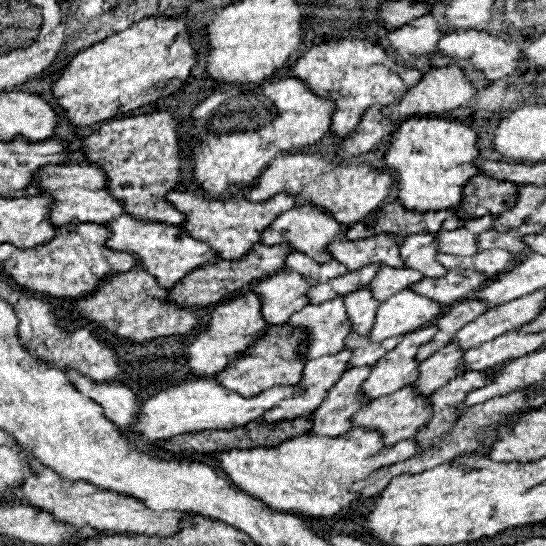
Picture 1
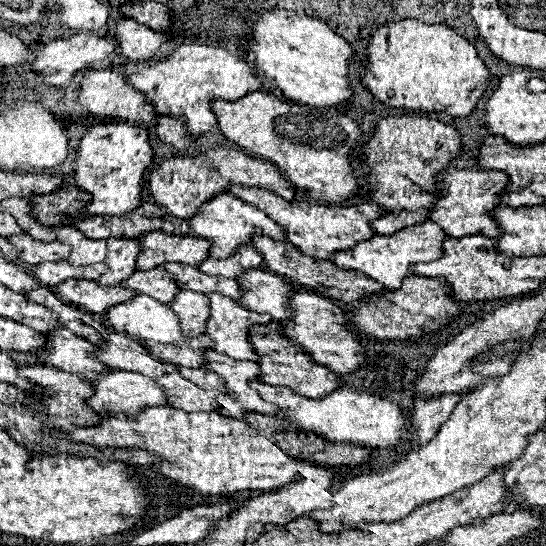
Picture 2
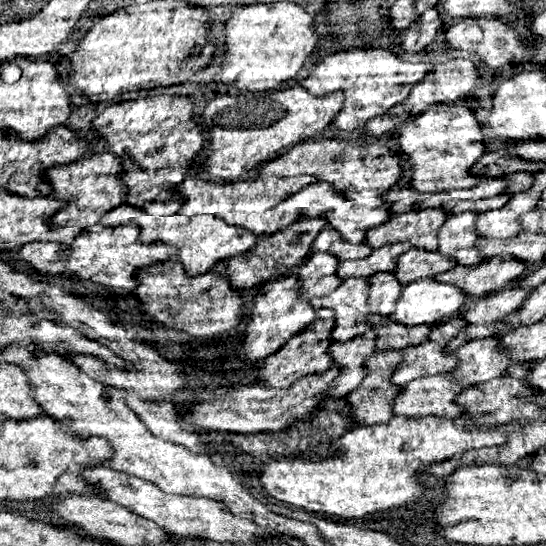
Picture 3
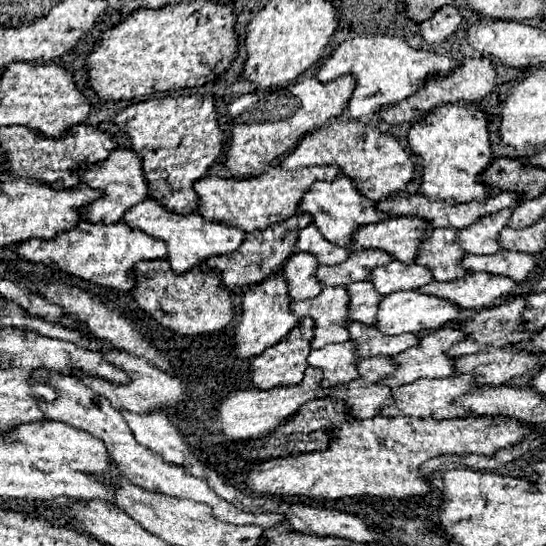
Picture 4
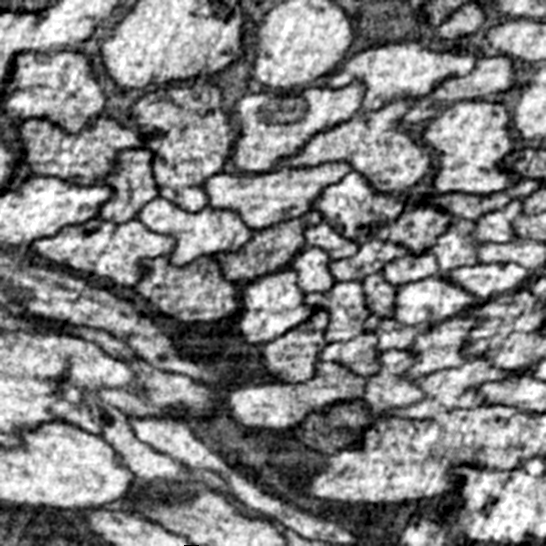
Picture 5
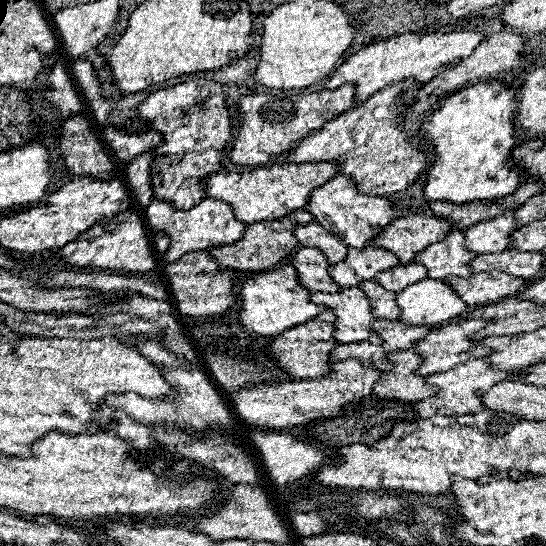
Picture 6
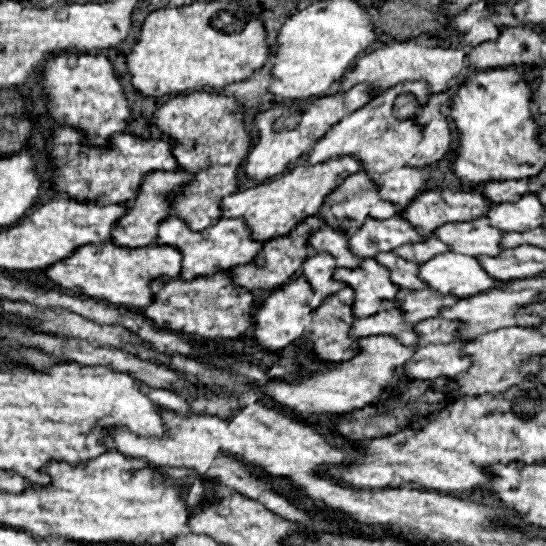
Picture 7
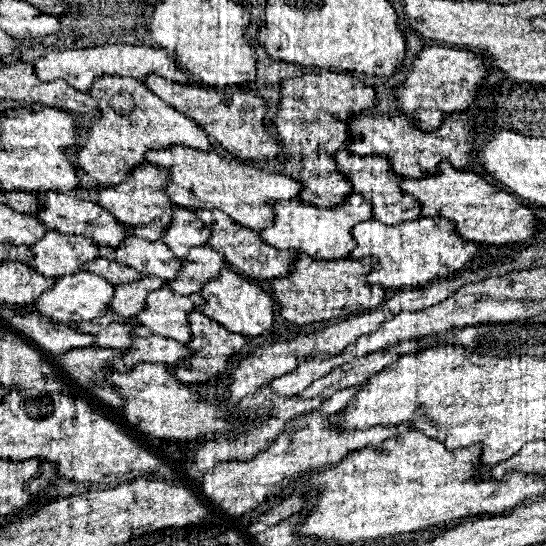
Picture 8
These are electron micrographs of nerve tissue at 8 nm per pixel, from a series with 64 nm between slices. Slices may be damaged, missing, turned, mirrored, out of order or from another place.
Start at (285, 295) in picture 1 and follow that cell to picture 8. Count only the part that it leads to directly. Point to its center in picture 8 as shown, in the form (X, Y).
(199, 266)

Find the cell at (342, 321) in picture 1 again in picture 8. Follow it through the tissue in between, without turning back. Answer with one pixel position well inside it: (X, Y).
(164, 314)

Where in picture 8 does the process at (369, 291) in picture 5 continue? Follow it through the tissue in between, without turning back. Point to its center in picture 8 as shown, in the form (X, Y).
(126, 300)

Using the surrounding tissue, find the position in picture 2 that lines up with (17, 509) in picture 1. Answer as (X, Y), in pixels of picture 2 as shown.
(528, 512)

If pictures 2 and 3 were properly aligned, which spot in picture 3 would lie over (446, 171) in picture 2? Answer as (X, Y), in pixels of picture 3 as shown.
(96, 159)

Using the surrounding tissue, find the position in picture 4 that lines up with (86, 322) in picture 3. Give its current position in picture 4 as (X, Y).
(72, 329)

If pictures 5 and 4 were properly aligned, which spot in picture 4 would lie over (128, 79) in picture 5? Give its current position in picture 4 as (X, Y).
(128, 87)

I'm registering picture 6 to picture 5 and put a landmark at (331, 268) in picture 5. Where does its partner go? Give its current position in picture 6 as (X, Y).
(323, 274)

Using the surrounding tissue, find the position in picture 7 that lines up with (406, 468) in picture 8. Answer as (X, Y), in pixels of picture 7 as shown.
(125, 483)

